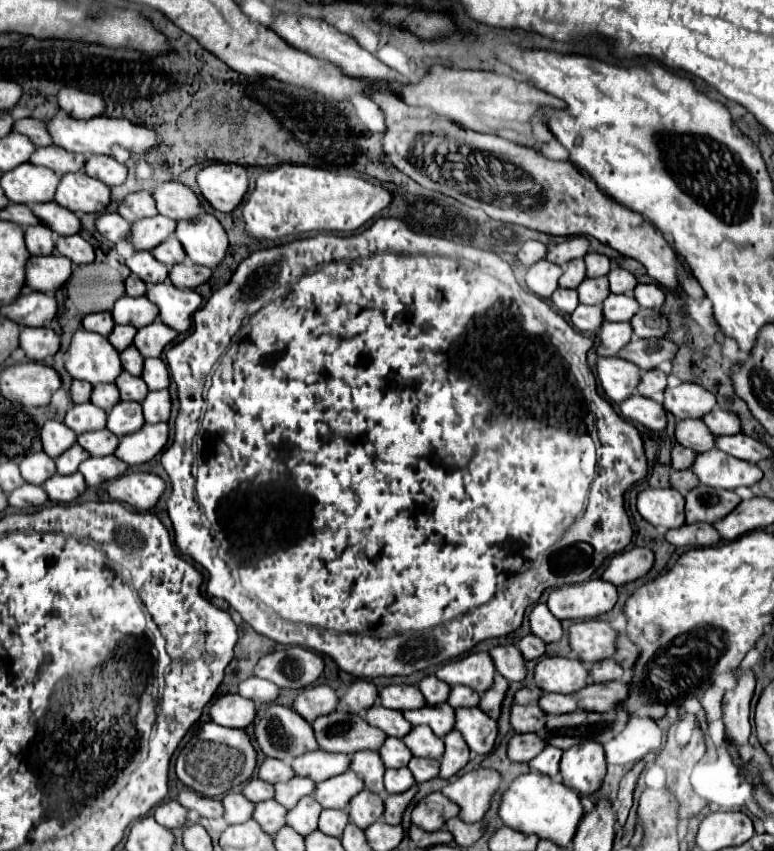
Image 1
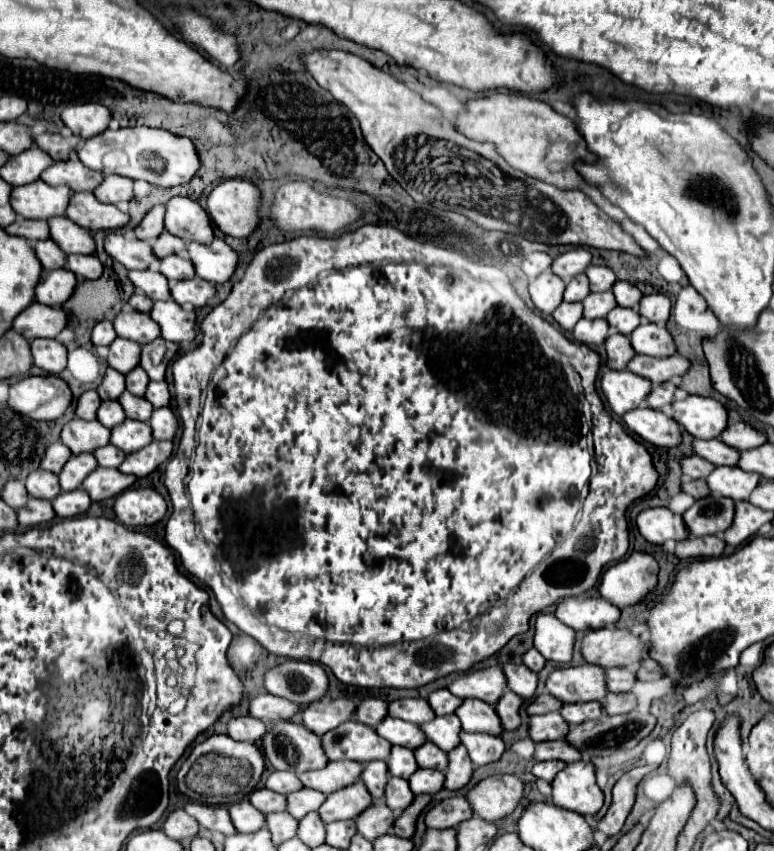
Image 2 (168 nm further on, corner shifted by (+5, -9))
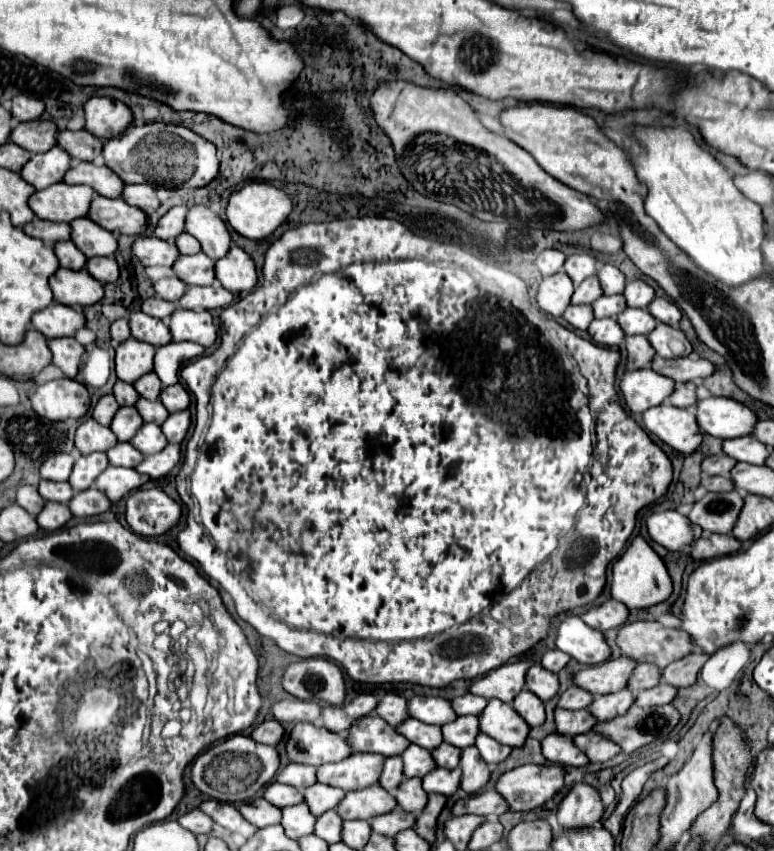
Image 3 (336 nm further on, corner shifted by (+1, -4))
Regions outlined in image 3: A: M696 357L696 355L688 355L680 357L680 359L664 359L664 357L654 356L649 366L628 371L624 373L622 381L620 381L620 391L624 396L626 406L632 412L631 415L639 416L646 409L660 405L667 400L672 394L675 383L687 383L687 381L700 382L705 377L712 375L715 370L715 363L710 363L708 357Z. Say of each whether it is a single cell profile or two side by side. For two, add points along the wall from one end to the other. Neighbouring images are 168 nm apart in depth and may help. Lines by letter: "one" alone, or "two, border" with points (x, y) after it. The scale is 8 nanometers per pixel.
A: two, border (648, 367), (659, 374), (664, 374), (675, 382)

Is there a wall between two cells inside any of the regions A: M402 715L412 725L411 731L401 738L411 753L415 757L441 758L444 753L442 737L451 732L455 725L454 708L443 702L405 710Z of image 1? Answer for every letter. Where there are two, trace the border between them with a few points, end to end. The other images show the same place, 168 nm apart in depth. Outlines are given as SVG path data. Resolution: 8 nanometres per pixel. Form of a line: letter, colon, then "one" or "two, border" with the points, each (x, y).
A: two, border (412, 726), (426, 724), (441, 737)

